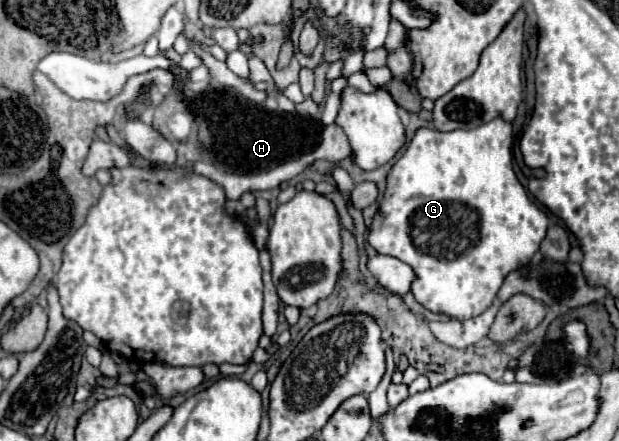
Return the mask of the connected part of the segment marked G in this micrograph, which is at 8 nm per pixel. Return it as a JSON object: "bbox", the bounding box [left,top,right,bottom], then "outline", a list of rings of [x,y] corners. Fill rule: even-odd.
{"bbox":[367,119,547,319],"outline":[[[493,119],[485,125],[479,125],[477,129],[455,129],[455,131],[449,131],[449,133],[441,133],[437,129],[419,129],[415,133],[415,137],[411,139],[409,147],[405,149],[405,153],[397,159],[397,163],[387,173],[385,195],[379,203],[377,215],[373,217],[367,241],[377,253],[387,253],[391,257],[401,259],[409,267],[413,267],[415,279],[411,283],[411,293],[425,309],[429,309],[433,313],[445,313],[445,315],[455,317],[455,319],[471,319],[471,317],[483,313],[493,303],[493,299],[495,299],[501,283],[505,281],[505,277],[511,271],[527,265],[529,259],[539,249],[541,241],[545,239],[547,215],[527,197],[523,185],[519,183],[519,179],[513,171],[513,163],[511,163],[511,145],[513,145],[513,129],[511,129],[511,123],[507,123],[503,119]]]}

